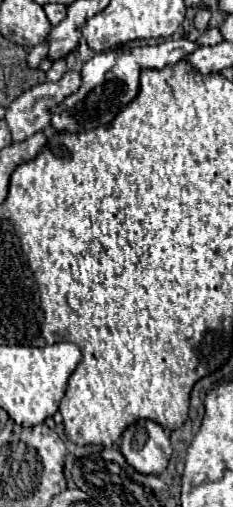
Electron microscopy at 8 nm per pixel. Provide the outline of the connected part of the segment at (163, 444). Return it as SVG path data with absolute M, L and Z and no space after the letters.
M138 419L124 431L120 451L136 471L158 475L166 469L172 455L170 433L156 421Z

